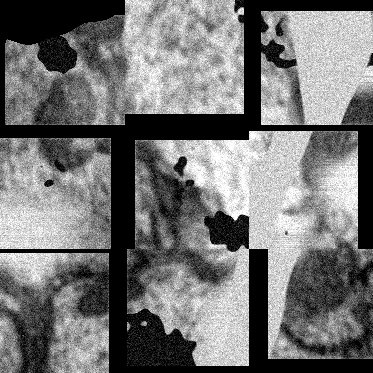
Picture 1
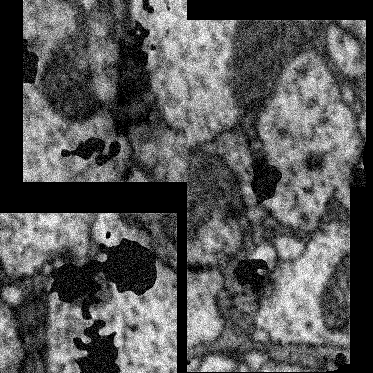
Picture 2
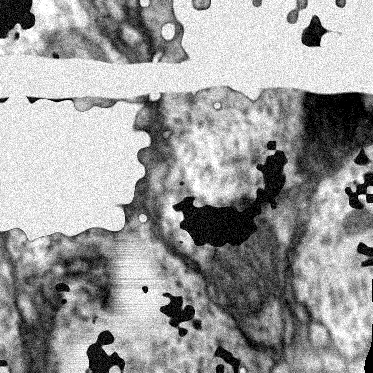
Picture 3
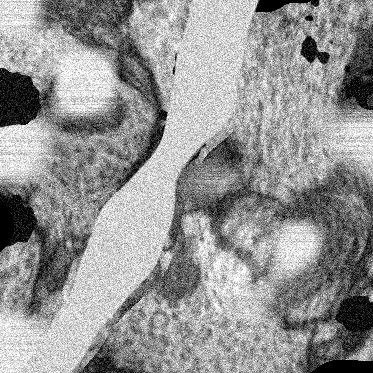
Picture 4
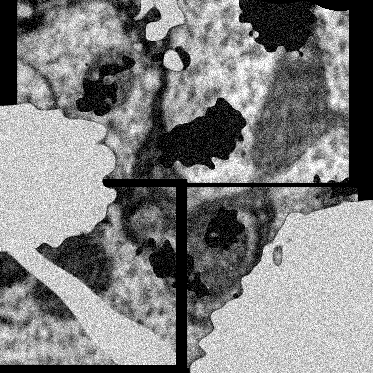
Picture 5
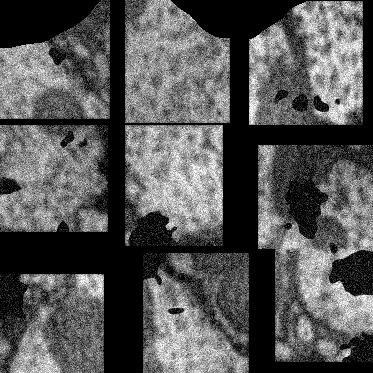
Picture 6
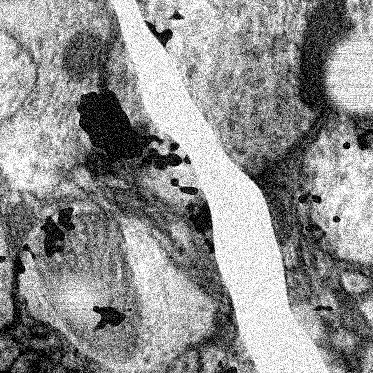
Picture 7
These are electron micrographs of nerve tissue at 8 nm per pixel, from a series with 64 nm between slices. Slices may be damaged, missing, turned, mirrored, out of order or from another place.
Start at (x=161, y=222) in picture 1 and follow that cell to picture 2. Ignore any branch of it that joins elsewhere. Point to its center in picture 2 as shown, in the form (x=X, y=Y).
(x=122, y=326)

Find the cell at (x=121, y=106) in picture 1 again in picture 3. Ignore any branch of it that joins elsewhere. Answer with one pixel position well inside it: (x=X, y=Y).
(x=143, y=50)

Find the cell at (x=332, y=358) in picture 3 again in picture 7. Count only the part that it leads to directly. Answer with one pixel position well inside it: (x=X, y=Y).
(x=354, y=283)

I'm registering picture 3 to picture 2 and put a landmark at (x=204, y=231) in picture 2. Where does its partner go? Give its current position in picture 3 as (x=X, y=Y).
(x=261, y=311)

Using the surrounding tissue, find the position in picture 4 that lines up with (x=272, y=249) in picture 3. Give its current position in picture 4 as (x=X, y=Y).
(x=357, y=232)

